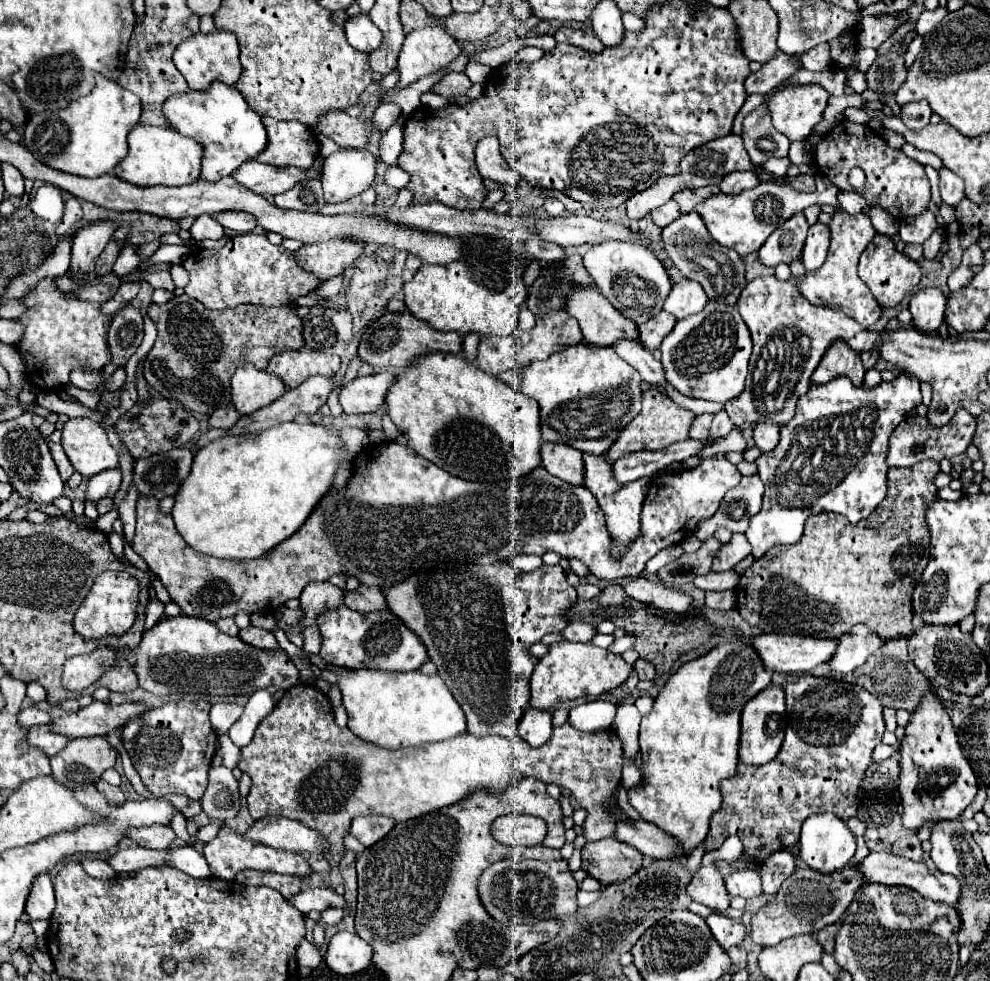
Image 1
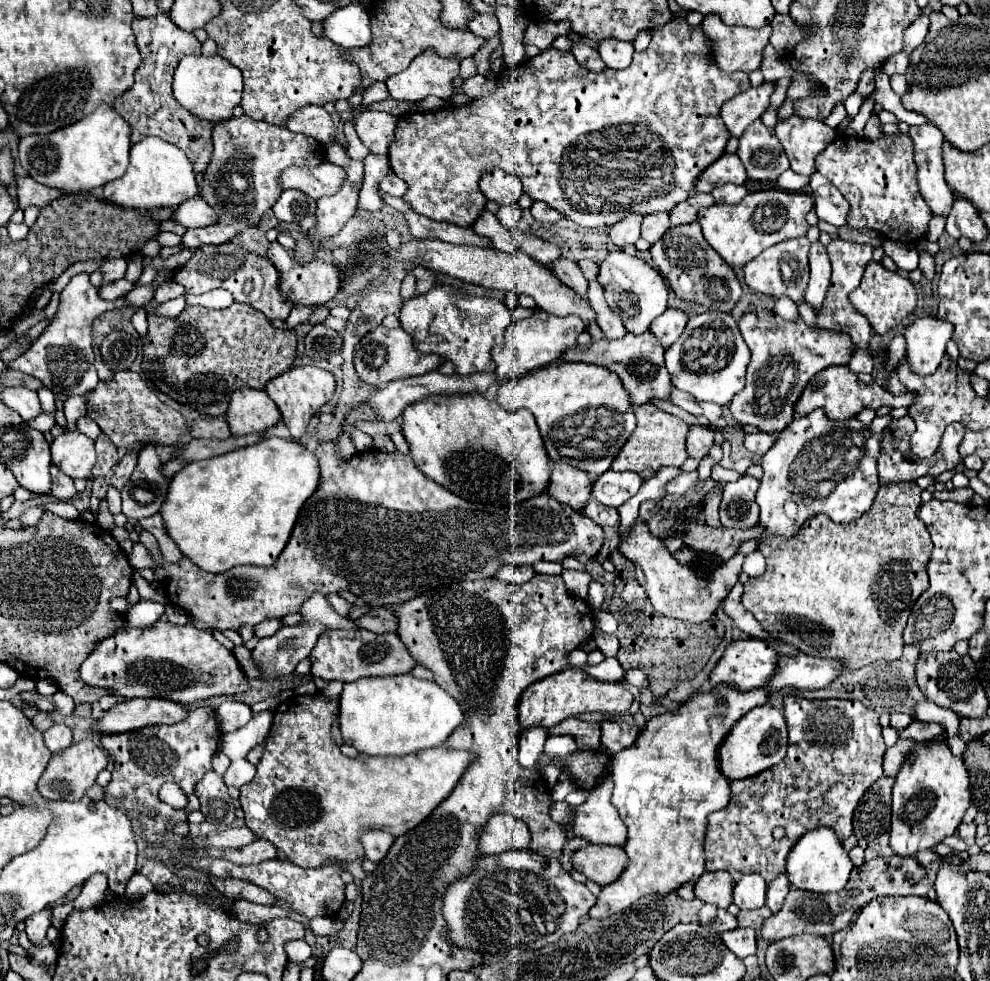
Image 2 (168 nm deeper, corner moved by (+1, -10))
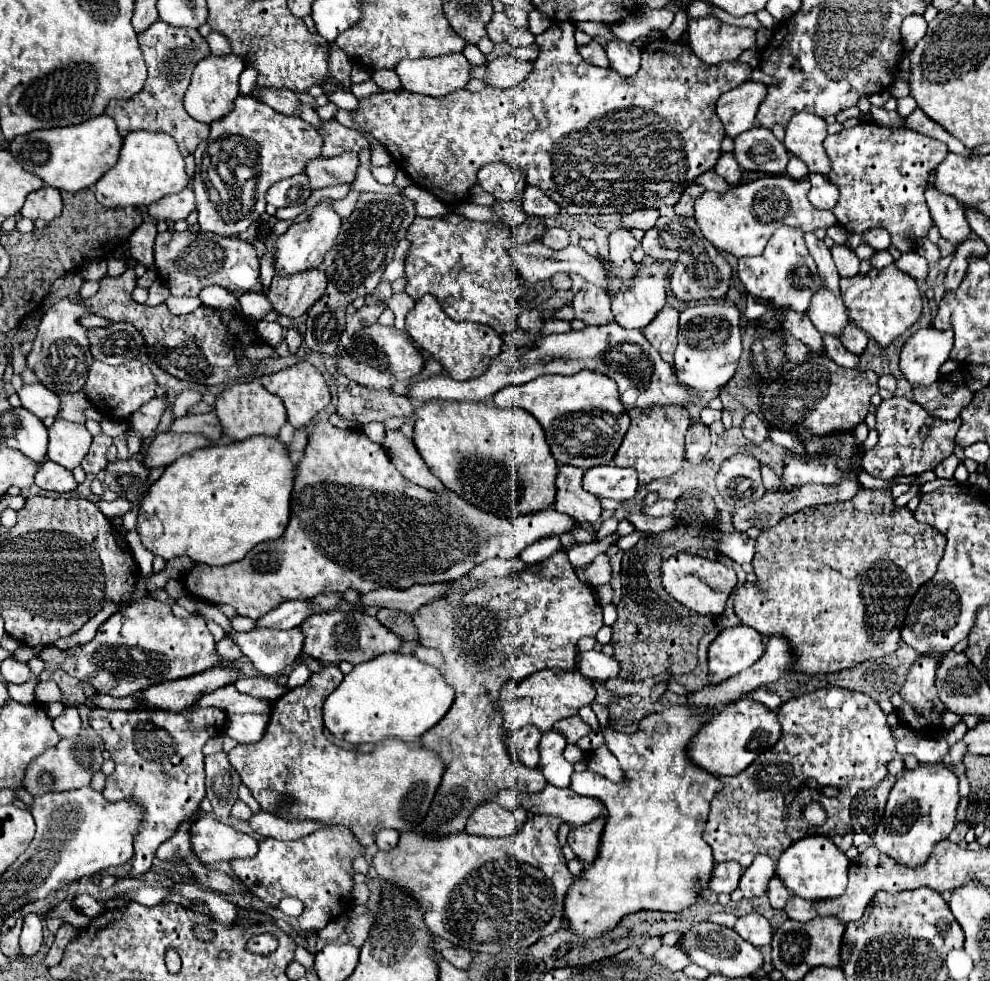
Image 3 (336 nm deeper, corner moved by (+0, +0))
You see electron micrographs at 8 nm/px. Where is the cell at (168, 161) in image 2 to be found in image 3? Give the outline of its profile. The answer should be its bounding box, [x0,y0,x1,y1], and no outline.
[95,132,189,208]

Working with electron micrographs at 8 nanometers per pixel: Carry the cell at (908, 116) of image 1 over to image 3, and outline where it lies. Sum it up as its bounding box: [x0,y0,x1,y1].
[925,174,971,244]

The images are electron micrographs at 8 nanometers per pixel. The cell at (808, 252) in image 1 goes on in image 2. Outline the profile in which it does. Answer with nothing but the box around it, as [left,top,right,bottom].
[806,242,830,310]

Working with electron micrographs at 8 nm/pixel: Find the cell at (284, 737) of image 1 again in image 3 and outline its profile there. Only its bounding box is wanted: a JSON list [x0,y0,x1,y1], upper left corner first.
[229,666,443,847]

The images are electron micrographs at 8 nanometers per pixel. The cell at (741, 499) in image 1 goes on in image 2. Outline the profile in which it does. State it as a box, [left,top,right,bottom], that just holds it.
[720,476,760,528]

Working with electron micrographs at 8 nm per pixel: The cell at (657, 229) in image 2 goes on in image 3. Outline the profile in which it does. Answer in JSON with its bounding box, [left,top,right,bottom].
[621,208,659,230]

